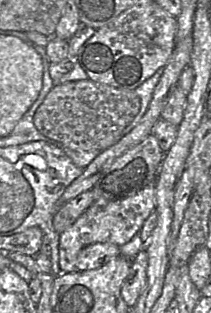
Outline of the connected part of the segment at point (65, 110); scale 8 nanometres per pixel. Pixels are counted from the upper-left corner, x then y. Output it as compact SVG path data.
M87 78L55 84L36 110L33 122L41 134L72 150L102 152L124 136L123 130L140 108L141 101L135 90L119 89Z

